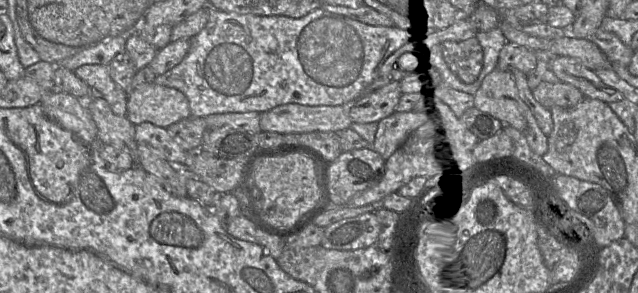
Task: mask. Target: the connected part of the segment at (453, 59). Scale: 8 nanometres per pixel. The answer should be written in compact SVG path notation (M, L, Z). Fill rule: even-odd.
M476 37L443 45L444 58L451 71L464 83L476 81L482 68L484 53Z

